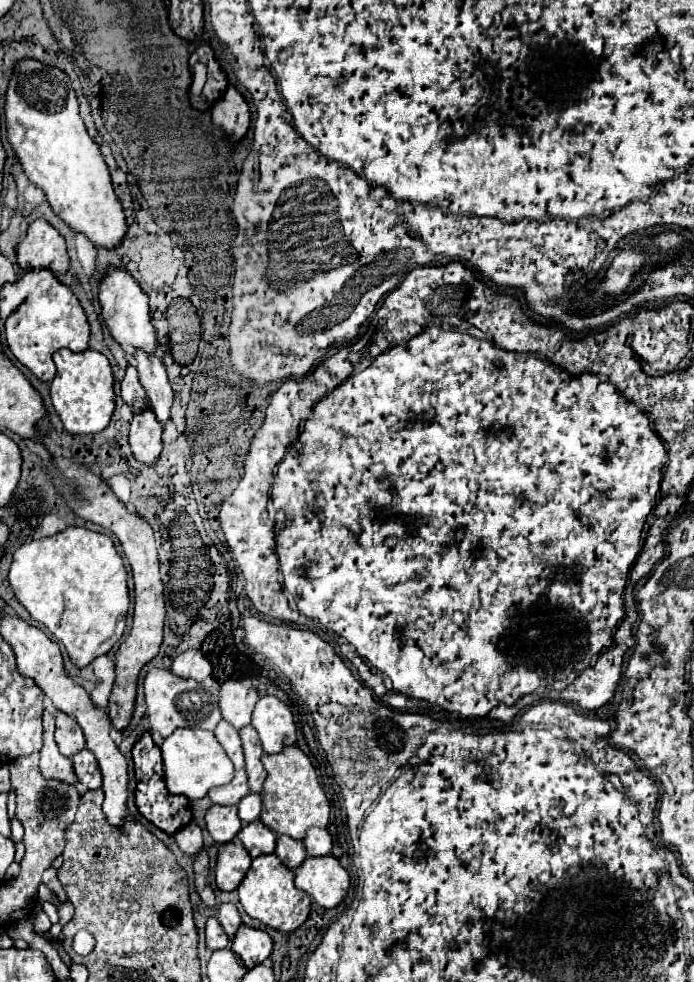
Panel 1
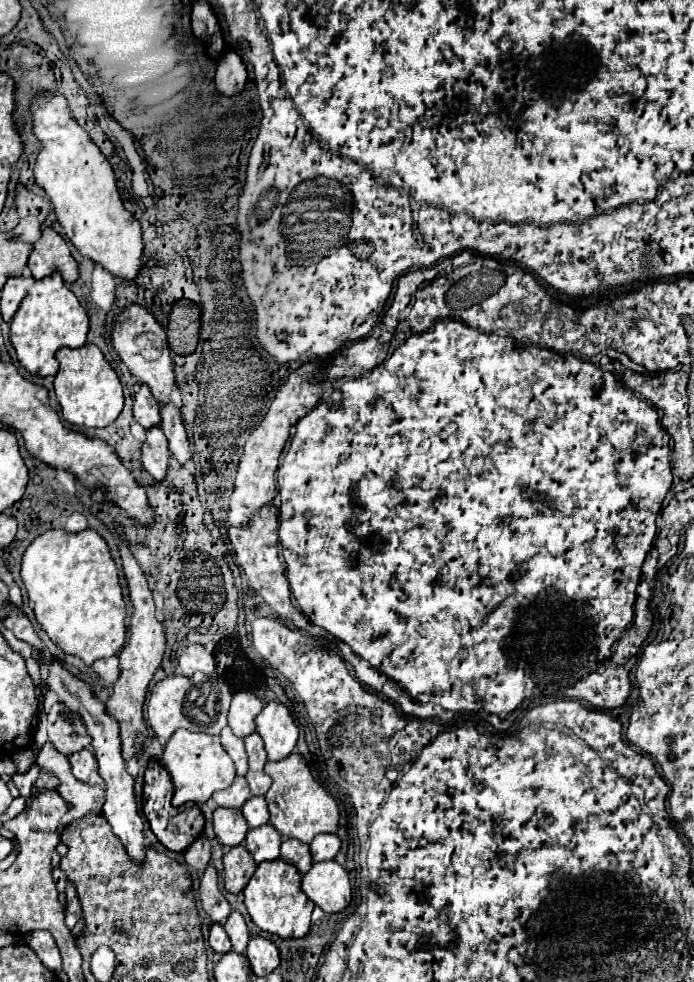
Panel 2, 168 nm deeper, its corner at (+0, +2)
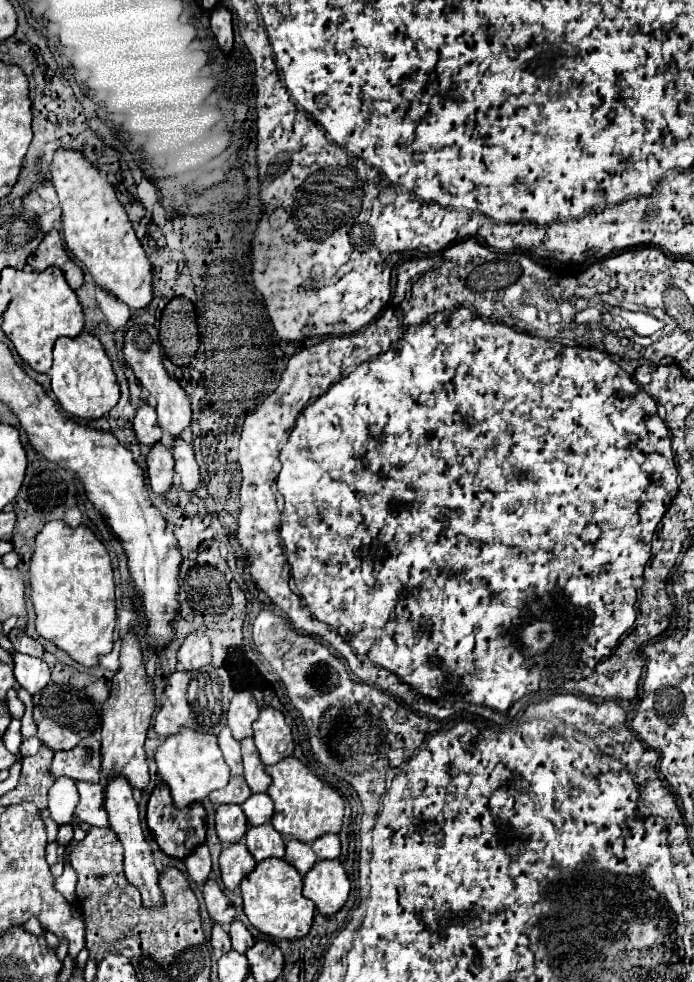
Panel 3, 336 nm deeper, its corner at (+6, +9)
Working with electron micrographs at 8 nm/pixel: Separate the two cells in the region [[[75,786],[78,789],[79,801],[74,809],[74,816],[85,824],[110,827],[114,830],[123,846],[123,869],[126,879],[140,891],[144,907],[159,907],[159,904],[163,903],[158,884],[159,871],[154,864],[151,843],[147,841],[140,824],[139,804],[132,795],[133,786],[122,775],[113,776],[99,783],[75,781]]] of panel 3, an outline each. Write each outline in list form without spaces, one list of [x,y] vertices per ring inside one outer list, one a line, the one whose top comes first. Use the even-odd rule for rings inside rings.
[[[122,775],[113,776],[111,779],[104,780],[104,783],[104,806],[108,816],[109,827],[114,830],[123,846],[123,869],[126,879],[129,884],[133,884],[133,887],[137,888],[137,891],[140,891],[144,907],[159,907],[159,904],[163,903],[163,897],[158,884],[159,871],[154,864],[151,843],[147,841],[140,824],[139,804],[136,803],[132,795],[133,786]]]
[[[75,781],[79,801],[74,809],[74,816],[85,824],[96,827],[109,827],[108,816],[104,806],[105,783]]]

